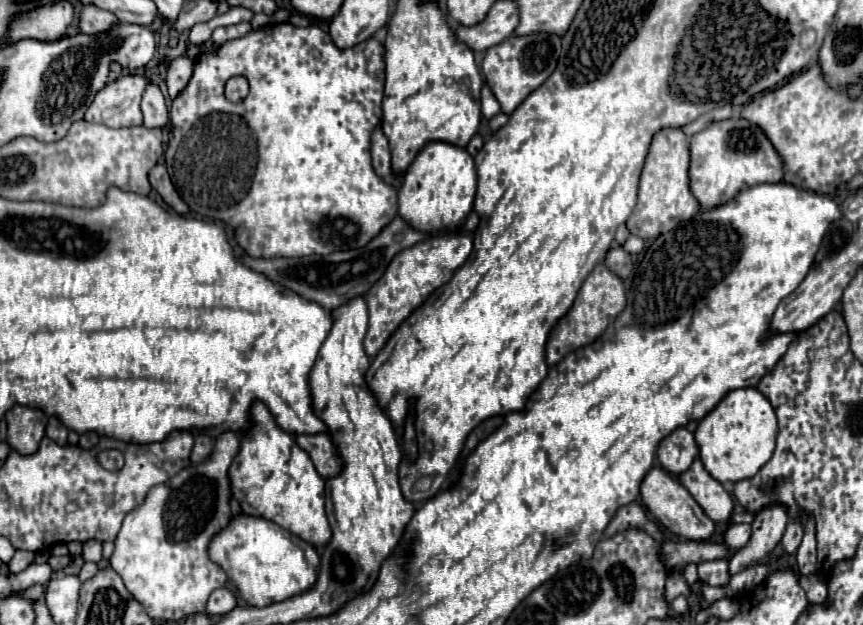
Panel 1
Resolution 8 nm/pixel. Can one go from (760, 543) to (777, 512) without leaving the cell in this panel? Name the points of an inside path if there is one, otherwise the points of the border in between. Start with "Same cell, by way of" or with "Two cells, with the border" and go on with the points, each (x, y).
Same cell, by way of (766, 527), (772, 523)

